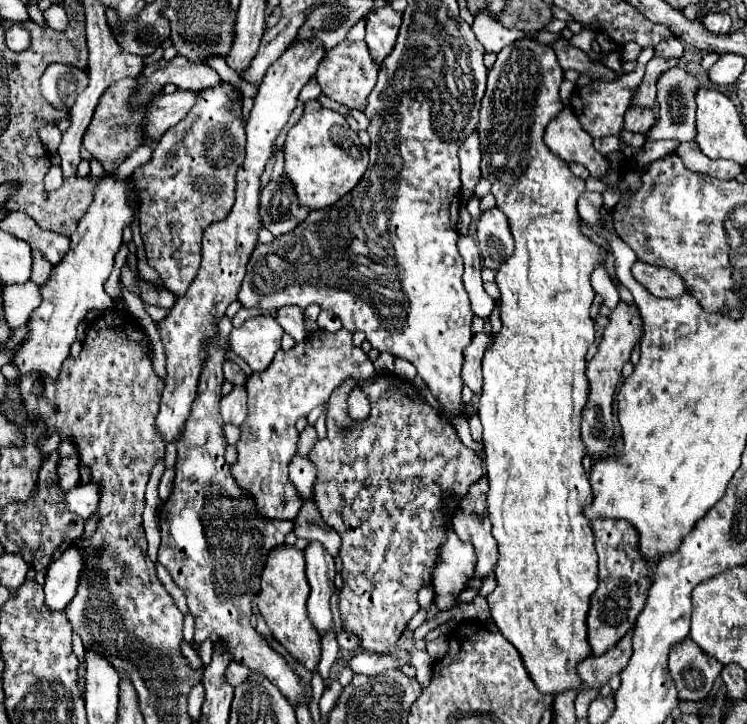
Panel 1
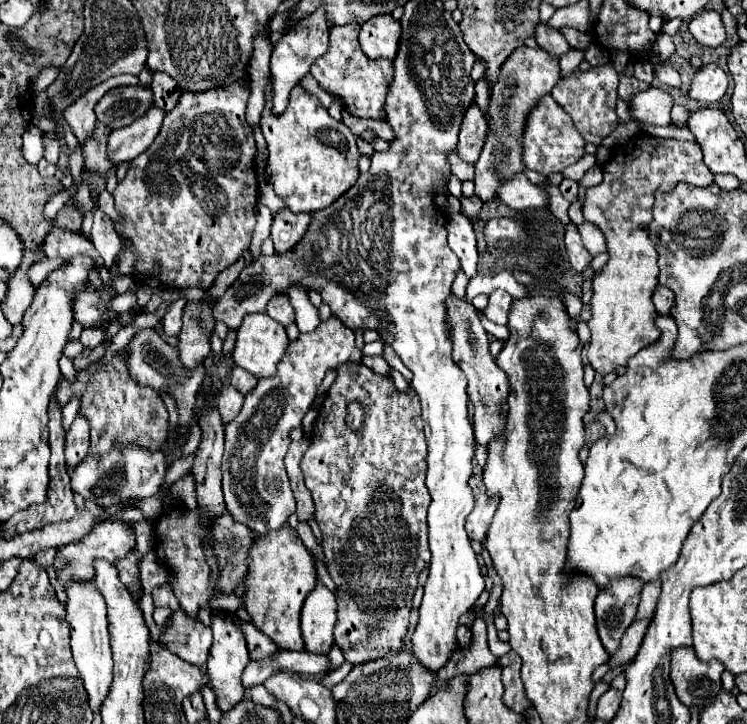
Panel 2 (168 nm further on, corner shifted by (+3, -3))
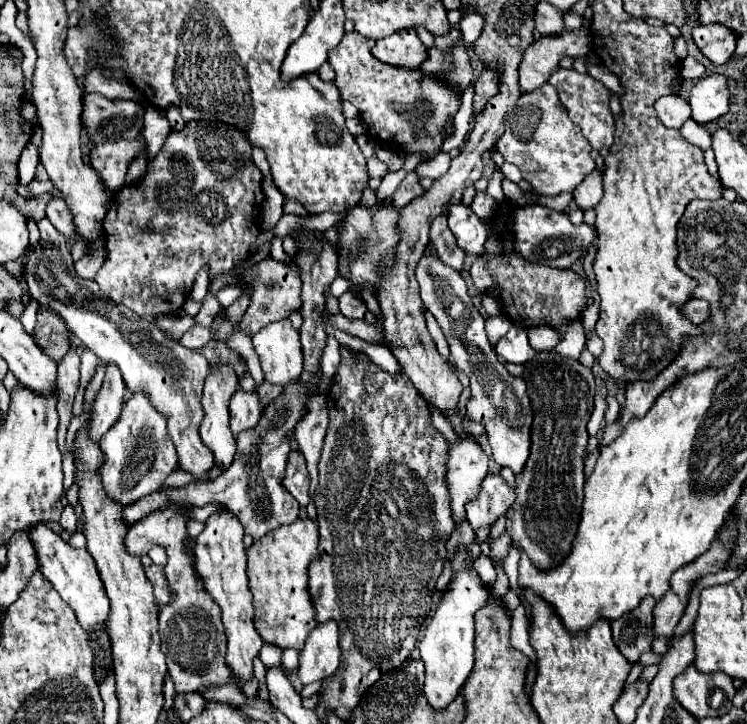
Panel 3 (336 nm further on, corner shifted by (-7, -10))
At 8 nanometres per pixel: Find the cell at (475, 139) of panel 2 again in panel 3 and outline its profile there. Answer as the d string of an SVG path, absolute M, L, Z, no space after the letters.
M484 66L482 74L476 80L476 94L474 94L474 116L482 112L486 102L500 92L500 72L496 68Z

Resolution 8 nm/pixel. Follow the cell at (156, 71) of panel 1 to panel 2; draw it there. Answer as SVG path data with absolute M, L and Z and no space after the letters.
M138 83L134 87L114 87L96 103L96 117L108 127L120 129L144 115L152 103L152 89L146 85L142 87Z

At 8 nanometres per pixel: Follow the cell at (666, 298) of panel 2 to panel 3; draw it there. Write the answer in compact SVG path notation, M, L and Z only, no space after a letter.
M692 298L690 302L686 302L686 306L682 308L682 314L686 316L686 318L690 318L694 324L702 324L702 322L706 322L708 320L708 316L710 316L710 308L708 308L710 304L706 304L706 300L696 300L696 298Z

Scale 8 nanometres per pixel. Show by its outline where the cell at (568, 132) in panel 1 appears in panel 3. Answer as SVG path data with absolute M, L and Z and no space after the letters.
M542 84L538 90L524 92L516 108L504 118L504 134L496 148L506 162L520 168L522 178L530 182L536 194L558 196L572 192L592 170L594 160L590 158L590 144L582 138L578 126L570 122L566 108L558 102L558 92L550 84Z

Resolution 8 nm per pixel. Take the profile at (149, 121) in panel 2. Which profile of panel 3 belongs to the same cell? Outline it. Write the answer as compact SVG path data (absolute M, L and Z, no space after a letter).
M120 140L96 144L90 154L90 166L100 174L100 180L110 192L118 192L124 184L124 176L130 160L144 150L144 140Z

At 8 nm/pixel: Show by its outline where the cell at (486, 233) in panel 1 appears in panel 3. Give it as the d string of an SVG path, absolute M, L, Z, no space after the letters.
M540 204L524 206L514 212L512 234L514 248L520 256L524 256L528 262L552 268L570 268L578 258L588 252L588 246L596 240L596 230L590 224L582 222L580 226L574 226L564 212L556 212Z

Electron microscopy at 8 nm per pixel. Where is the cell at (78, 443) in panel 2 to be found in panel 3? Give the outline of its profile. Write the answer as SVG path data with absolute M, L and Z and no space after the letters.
M116 364L106 366L106 376L104 384L96 396L94 410L92 410L92 428L90 428L90 438L94 442L100 442L102 434L118 420L118 414L122 410L122 398L126 394L126 384L122 380L122 374Z

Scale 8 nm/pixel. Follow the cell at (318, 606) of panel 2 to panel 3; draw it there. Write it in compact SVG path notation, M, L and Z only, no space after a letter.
M336 622L318 624L300 652L298 664L298 680L302 686L324 680L334 674L340 662L340 648L338 648L338 628Z

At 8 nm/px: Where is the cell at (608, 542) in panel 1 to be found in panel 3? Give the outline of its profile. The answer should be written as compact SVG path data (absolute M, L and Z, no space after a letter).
M648 598L636 610L632 610L630 614L624 614L622 618L610 624L616 648L632 664L636 664L638 658L652 648L652 640L654 640L654 612L652 610L654 606L656 606L656 600Z

